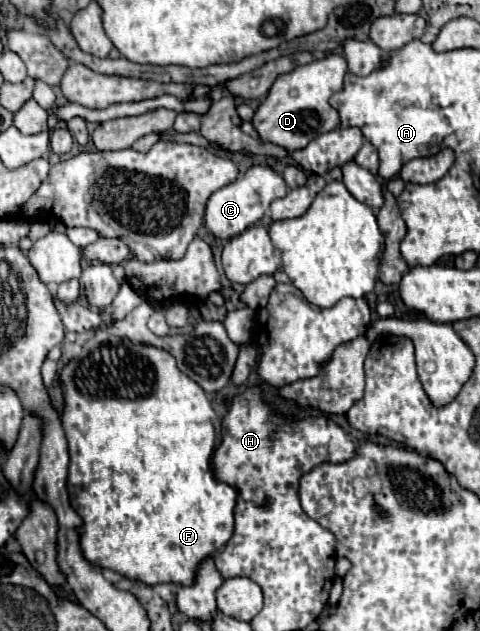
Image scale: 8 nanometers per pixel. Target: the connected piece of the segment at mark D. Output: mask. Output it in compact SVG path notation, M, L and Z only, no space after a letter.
M326 55L308 65L296 67L292 73L280 75L266 101L260 103L252 125L260 135L262 143L274 143L284 147L288 153L306 147L318 135L338 127L338 111L330 107L328 99L334 91L342 89L342 79L346 73L346 59L342 55Z

